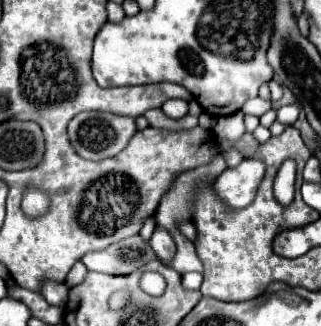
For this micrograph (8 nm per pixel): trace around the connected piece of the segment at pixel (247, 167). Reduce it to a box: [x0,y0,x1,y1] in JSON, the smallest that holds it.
[216,159,264,209]

